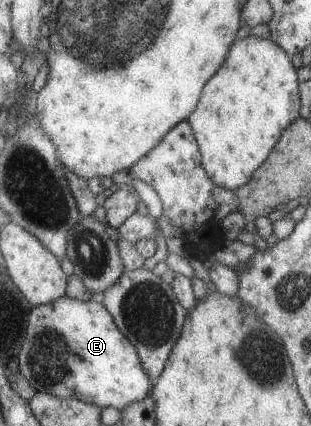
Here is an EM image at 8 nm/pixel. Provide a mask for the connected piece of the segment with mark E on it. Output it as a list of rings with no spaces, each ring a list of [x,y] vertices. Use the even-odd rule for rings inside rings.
[[[61,296],[51,303],[36,305],[30,309],[24,344],[18,352],[20,374],[38,393],[50,393],[60,398],[74,397],[97,407],[120,410],[137,400],[142,400],[150,390],[147,372],[140,364],[133,344],[114,324],[104,305],[96,301],[81,301]]]

